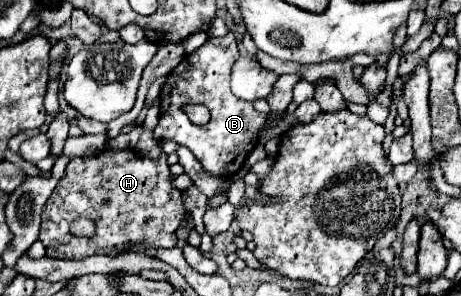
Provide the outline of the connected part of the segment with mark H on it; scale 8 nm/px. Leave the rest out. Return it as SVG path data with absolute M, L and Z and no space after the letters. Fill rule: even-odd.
M102 150L94 156L72 158L66 166L64 176L60 178L54 194L46 202L42 210L42 230L40 240L46 246L46 254L52 258L70 258L80 260L92 254L108 254L116 256L124 252L130 242L144 242L156 248L174 248L176 246L176 228L184 220L184 206L180 200L180 190L170 186L170 170L166 162L166 154L158 160L150 160L136 150ZM74 218L92 218L96 224L96 234L92 238L78 238L70 232L70 224Z

